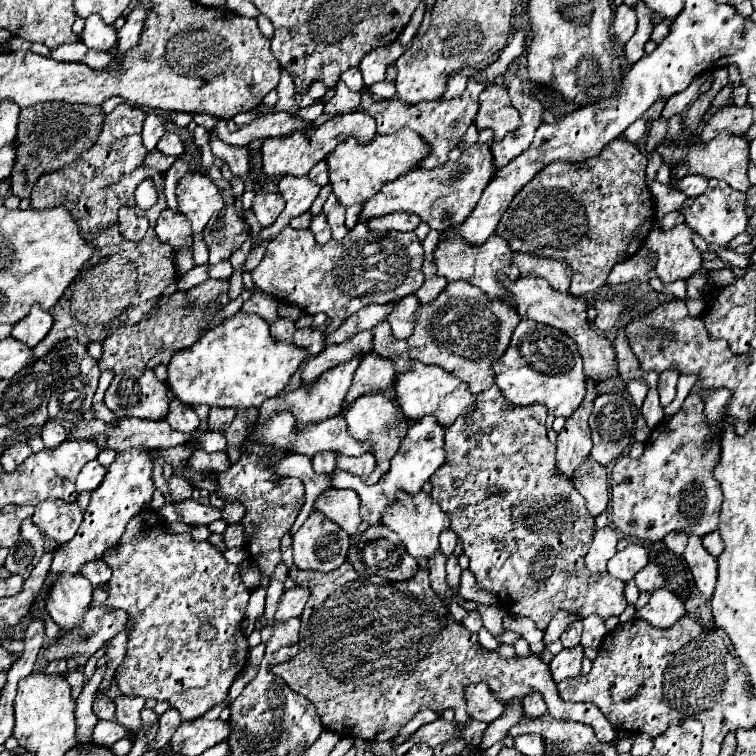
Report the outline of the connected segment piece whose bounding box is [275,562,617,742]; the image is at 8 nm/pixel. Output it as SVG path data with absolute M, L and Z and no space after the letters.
M341 564L333 572L301 572L295 576L299 586L309 586L311 596L301 614L301 642L293 660L277 664L275 674L281 676L291 690L303 694L317 708L323 726L339 736L359 736L369 742L393 740L397 732L421 710L433 710L443 714L447 708L459 708L459 722L467 724L469 714L465 710L465 686L471 682L487 682L493 694L507 702L515 696L529 696L529 692L541 692L547 704L547 712L555 720L571 720L587 724L595 730L601 742L615 740L617 732L605 720L595 704L589 702L565 702L559 698L549 666L541 658L511 658L503 660L497 652L489 652L477 642L477 634L471 634L463 624L457 624L443 606L439 596L429 584L429 572L419 570L409 582L389 582L381 576L357 572L353 564Z

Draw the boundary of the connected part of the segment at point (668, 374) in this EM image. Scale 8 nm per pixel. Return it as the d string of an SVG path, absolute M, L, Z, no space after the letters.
M665 370L665 372L659 374L657 392L659 392L659 398L661 398L661 406L667 406L675 398L677 378L679 378L679 372L677 370Z

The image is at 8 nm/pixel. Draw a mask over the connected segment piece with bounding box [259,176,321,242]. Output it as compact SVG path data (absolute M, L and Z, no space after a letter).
M283 176L279 180L279 192L283 194L287 206L281 212L281 216L273 222L273 226L261 230L261 234L259 234L261 242L275 238L289 224L291 218L307 212L311 208L313 200L317 198L319 190L321 190L321 186L317 182L313 182L313 180L309 180L307 176L301 176L301 178L297 178L297 176Z

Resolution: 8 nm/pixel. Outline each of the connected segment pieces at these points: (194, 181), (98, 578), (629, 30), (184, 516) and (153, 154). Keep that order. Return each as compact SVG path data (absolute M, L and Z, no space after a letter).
M185 174L183 180L177 184L177 200L179 212L185 214L193 222L193 260L195 264L207 264L207 246L203 244L201 232L209 218L225 208L223 192L217 184L201 174Z
M91 560L91 562L87 562L87 564L81 568L81 574L83 574L85 578L89 578L89 582L91 582L93 586L97 586L97 584L109 582L109 578L111 578L111 568L109 568L103 560Z
M621 4L621 6L617 8L615 22L613 22L613 32L615 32L617 40L619 40L621 44L625 44L625 42L635 34L635 28L637 28L635 10L629 8L627 4Z
M187 498L187 500L175 502L173 506L175 506L175 510L179 512L181 522L191 524L191 526L207 526L209 522L221 518L221 510L219 510L219 508L215 508L215 506L205 506L205 504L201 504L201 502L197 502L195 498Z
M151 150L145 156L145 168L157 170L157 172L167 172L171 168L171 164L175 160L179 160L179 158L183 158L183 156L167 156L167 154L159 152L159 150Z

